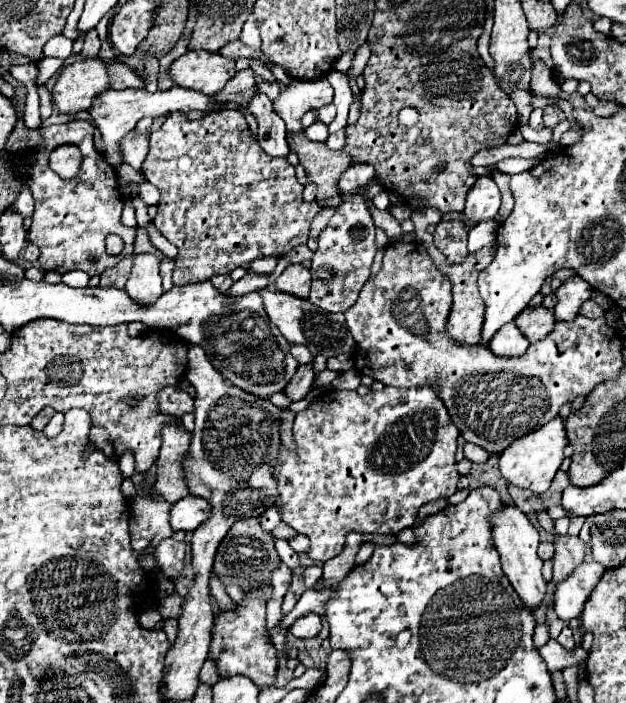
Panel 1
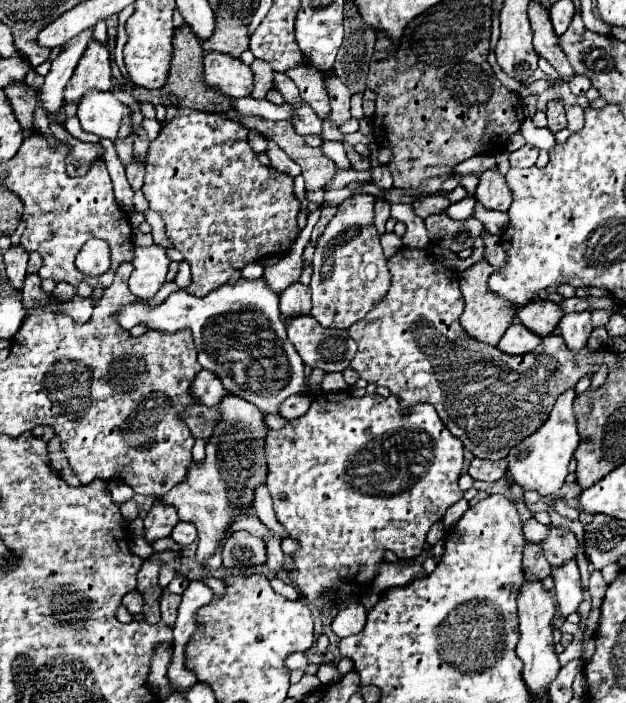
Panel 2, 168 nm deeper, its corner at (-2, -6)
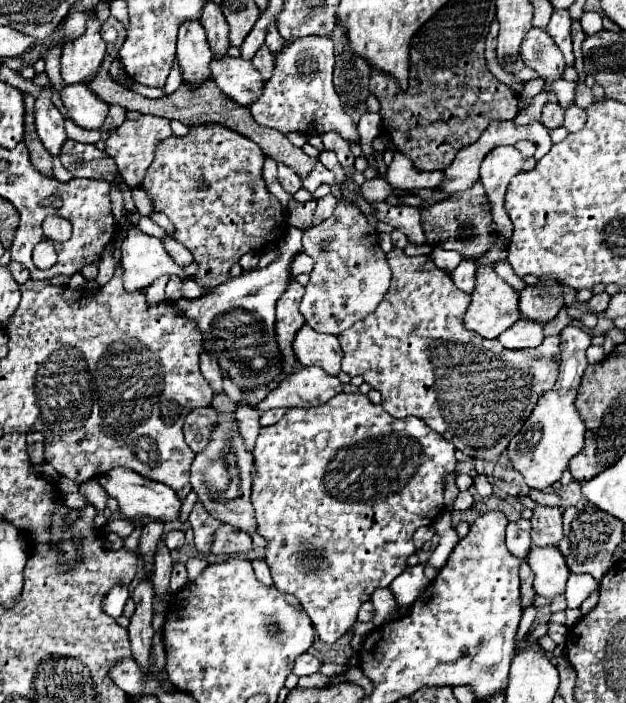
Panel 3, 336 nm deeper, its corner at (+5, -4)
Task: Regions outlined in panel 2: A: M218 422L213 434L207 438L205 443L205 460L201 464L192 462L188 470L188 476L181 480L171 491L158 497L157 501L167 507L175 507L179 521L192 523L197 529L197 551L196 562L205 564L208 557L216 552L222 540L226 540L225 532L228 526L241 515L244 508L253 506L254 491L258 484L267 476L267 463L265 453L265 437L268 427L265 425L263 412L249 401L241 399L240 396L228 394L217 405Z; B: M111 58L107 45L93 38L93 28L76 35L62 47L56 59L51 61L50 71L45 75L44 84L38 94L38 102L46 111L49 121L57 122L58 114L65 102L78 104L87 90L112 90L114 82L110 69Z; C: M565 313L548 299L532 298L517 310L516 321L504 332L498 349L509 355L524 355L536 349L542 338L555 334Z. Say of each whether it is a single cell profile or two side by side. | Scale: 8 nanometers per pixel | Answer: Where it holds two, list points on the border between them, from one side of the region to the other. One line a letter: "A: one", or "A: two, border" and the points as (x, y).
A: one
B: two, border (92, 37), (87, 42), (72, 74), (65, 84), (63, 91), (65, 101)
C: two, border (516, 321), (521, 322), (541, 338)

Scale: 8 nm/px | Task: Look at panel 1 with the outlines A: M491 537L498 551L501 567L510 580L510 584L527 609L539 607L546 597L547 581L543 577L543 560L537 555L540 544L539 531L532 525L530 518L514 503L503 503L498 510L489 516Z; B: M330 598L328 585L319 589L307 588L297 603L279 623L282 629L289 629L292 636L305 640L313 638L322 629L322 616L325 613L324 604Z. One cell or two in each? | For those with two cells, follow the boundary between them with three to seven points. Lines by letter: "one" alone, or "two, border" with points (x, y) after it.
A: one
B: two, border (321, 616), (316, 612), (307, 612), (300, 616), (289, 628)

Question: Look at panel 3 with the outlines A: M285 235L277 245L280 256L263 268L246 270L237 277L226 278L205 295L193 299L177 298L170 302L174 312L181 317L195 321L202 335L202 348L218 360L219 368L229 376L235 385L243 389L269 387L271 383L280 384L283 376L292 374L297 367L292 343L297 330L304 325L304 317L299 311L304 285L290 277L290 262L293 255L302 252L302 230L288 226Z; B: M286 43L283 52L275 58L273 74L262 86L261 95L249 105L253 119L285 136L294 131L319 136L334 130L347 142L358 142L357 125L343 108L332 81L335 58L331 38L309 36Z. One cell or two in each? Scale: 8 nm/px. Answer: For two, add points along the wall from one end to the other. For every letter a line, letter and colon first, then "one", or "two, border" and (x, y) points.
A: two, border (292, 279), (275, 304), (275, 336), (279, 350), (283, 355), (283, 372), (285, 374)
B: one

